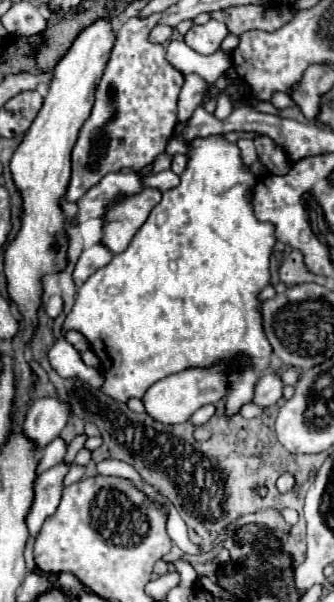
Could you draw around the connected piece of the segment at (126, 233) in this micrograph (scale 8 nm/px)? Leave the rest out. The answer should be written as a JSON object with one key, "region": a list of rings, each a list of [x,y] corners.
{"region":[[[143,187],[137,195],[121,197],[117,203],[107,205],[103,213],[103,239],[101,243],[113,253],[121,253],[131,243],[133,235],[147,221],[151,209],[159,203],[161,193],[151,187]]]}

